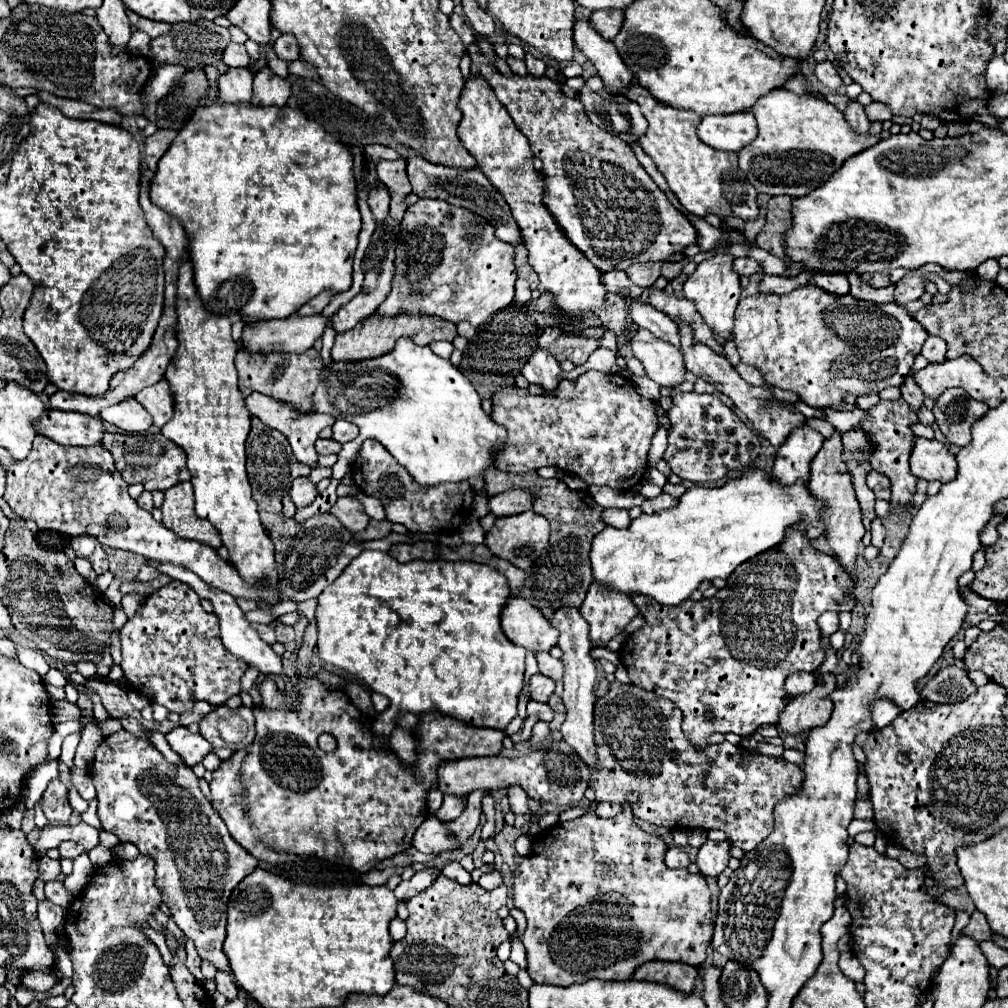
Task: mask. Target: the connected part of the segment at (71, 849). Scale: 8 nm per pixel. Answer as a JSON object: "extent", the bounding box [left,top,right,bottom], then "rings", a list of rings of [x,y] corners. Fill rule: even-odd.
{"extent":[58,840,84,858],"rings":[[[66,840],[66,842],[62,842],[60,846],[58,846],[58,852],[60,852],[60,858],[76,858],[76,856],[80,856],[84,850],[82,850],[82,846],[78,846],[76,842],[70,842],[70,840]]]}

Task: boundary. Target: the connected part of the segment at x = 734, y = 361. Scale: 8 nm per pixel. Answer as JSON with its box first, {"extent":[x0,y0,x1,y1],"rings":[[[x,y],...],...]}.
{"extent":[724,336,741,367],"rings":[[[730,336],[726,341],[726,344],[724,345],[724,354],[731,365],[733,367],[736,367],[740,363],[741,358],[738,354],[736,345],[734,344],[733,340],[733,336]]]}

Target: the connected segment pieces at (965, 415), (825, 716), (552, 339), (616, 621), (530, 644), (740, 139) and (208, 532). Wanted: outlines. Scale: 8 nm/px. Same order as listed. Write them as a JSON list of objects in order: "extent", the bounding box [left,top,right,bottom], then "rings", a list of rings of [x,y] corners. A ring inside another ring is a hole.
[{"extent":[934,388,988,446],"rings":[[[948,388],[934,404],[936,424],[950,444],[968,446],[970,428],[976,420],[986,416],[988,406],[984,402],[972,400],[962,388]]]},{"extent":[776,684,834,736],"rings":[[[824,684],[824,686],[816,686],[808,694],[800,694],[796,698],[792,698],[786,704],[786,708],[780,712],[780,720],[778,720],[776,728],[782,734],[798,736],[812,728],[824,726],[830,720],[832,710],[834,710],[830,692],[832,690],[826,690],[826,684]]]},{"extent":[538,328,598,364],"rings":[[[546,328],[538,338],[540,348],[548,350],[558,362],[570,360],[574,364],[584,364],[588,356],[598,348],[596,338],[572,336],[560,328]]]},{"extent":[580,584,638,646],"rings":[[[592,584],[580,612],[590,624],[592,644],[604,646],[616,634],[624,632],[630,620],[638,614],[638,608],[628,596],[620,596],[620,592],[608,592],[608,588],[600,588],[600,584]]]},{"extent":[502,596,558,652],"rings":[[[520,596],[508,598],[502,610],[502,630],[510,642],[532,652],[550,650],[558,640],[558,632],[550,620]]]},{"extent":[698,112,756,152],"rings":[[[734,112],[704,116],[698,124],[698,138],[718,150],[738,152],[756,136],[756,120],[752,112]]]},{"extent":[162,482,222,550],"rings":[[[180,482],[164,492],[162,524],[178,538],[196,540],[214,550],[222,546],[216,528],[208,520],[202,520],[194,514],[194,496],[190,482]]]}]

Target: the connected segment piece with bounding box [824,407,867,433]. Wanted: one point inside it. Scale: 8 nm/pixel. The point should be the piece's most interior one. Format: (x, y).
(842, 421)

